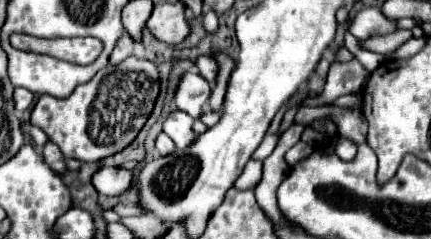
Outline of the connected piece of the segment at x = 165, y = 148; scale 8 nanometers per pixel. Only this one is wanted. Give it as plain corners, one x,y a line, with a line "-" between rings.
160,133
158,139
156,139
156,149
160,151
160,155
168,155
168,153
174,151
174,143
166,133

